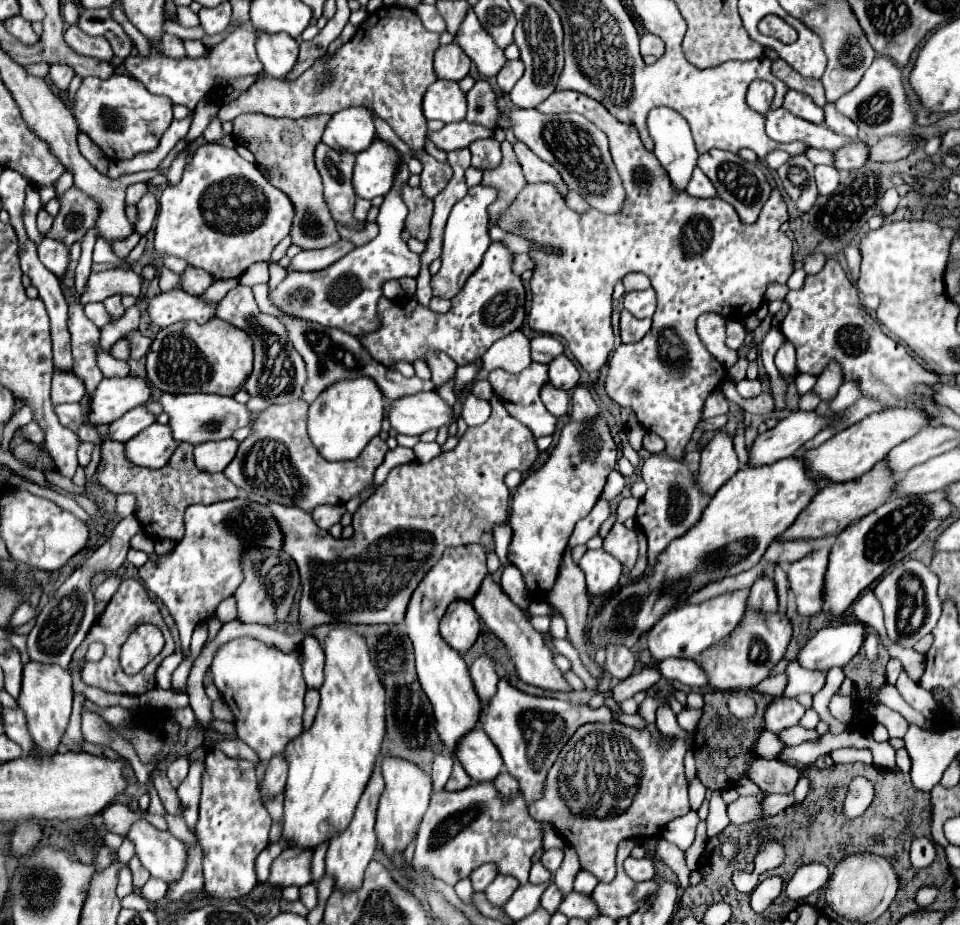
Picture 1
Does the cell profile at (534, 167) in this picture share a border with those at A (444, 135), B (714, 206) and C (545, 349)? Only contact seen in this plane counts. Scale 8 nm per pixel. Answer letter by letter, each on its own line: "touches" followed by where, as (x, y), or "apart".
A: apart
B: touches (553, 185)
C: apart

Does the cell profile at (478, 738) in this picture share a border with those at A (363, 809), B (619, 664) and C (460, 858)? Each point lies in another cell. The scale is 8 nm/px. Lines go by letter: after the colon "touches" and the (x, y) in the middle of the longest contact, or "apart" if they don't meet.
A: apart
B: apart
C: touches (483, 782)

